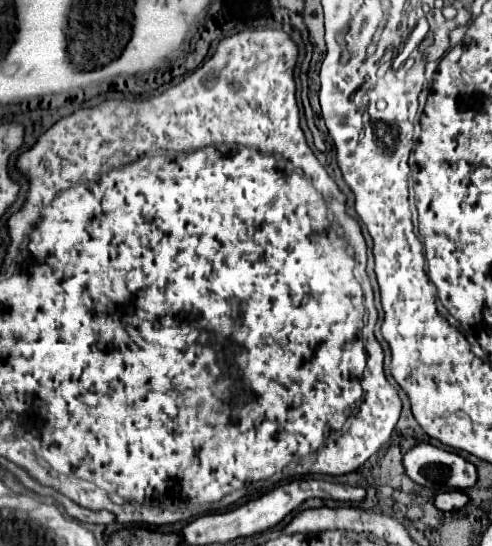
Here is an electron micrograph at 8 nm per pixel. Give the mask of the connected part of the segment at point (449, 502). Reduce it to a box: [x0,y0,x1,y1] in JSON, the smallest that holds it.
[433,491,469,511]

